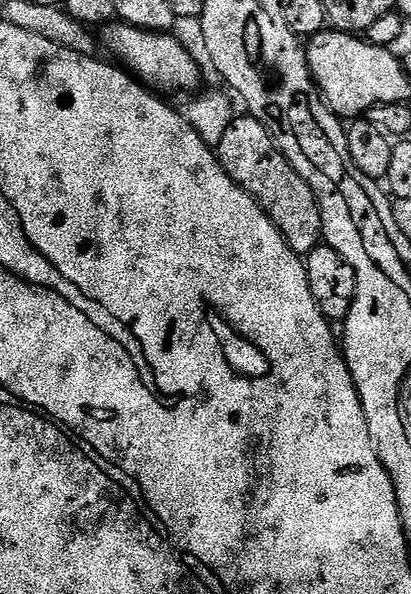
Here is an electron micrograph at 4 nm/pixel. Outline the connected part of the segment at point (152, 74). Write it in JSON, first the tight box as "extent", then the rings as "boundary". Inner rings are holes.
{"extent":[102,22,201,88],"boundary":[[[112,22],[106,25],[102,32],[102,43],[104,40],[108,50],[113,55],[120,56],[124,60],[122,63],[144,85],[156,84],[159,88],[195,88],[198,86],[199,76],[201,76],[200,66],[175,35],[166,32],[147,32],[144,28],[135,28],[131,24],[122,22]]]}

